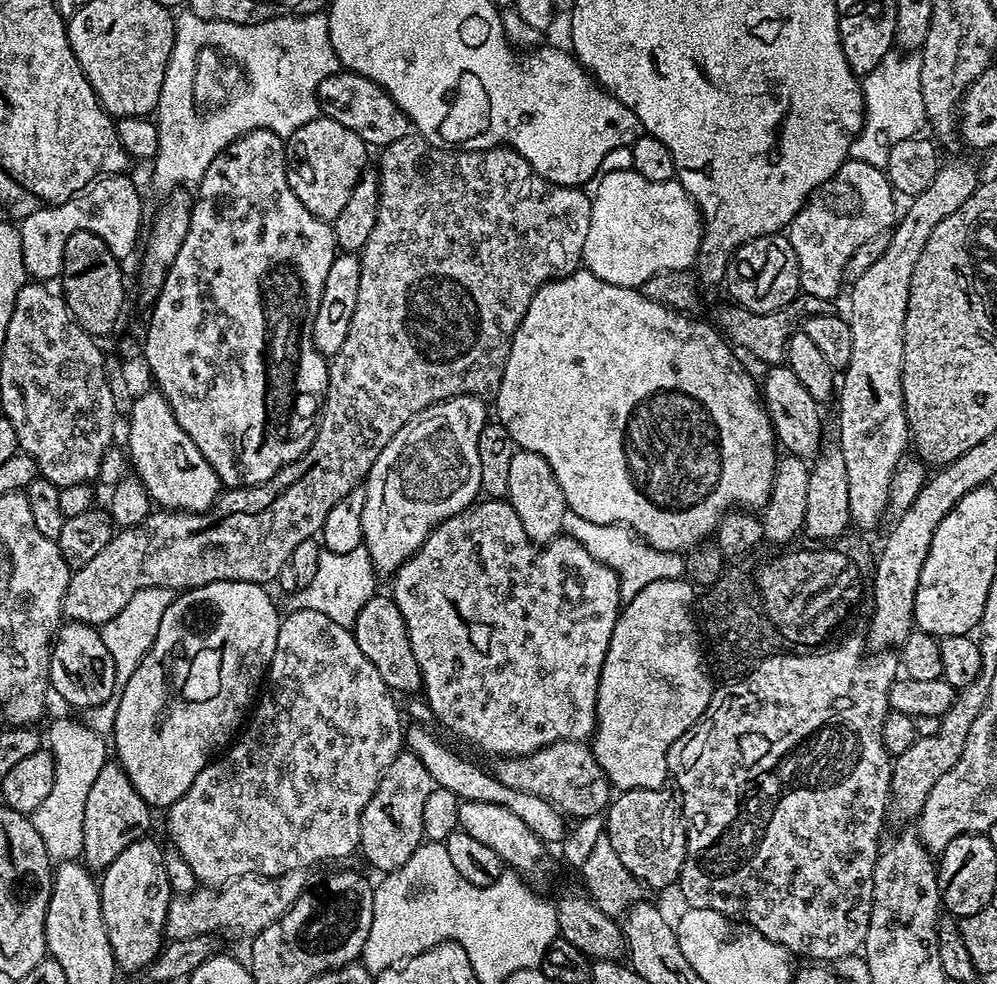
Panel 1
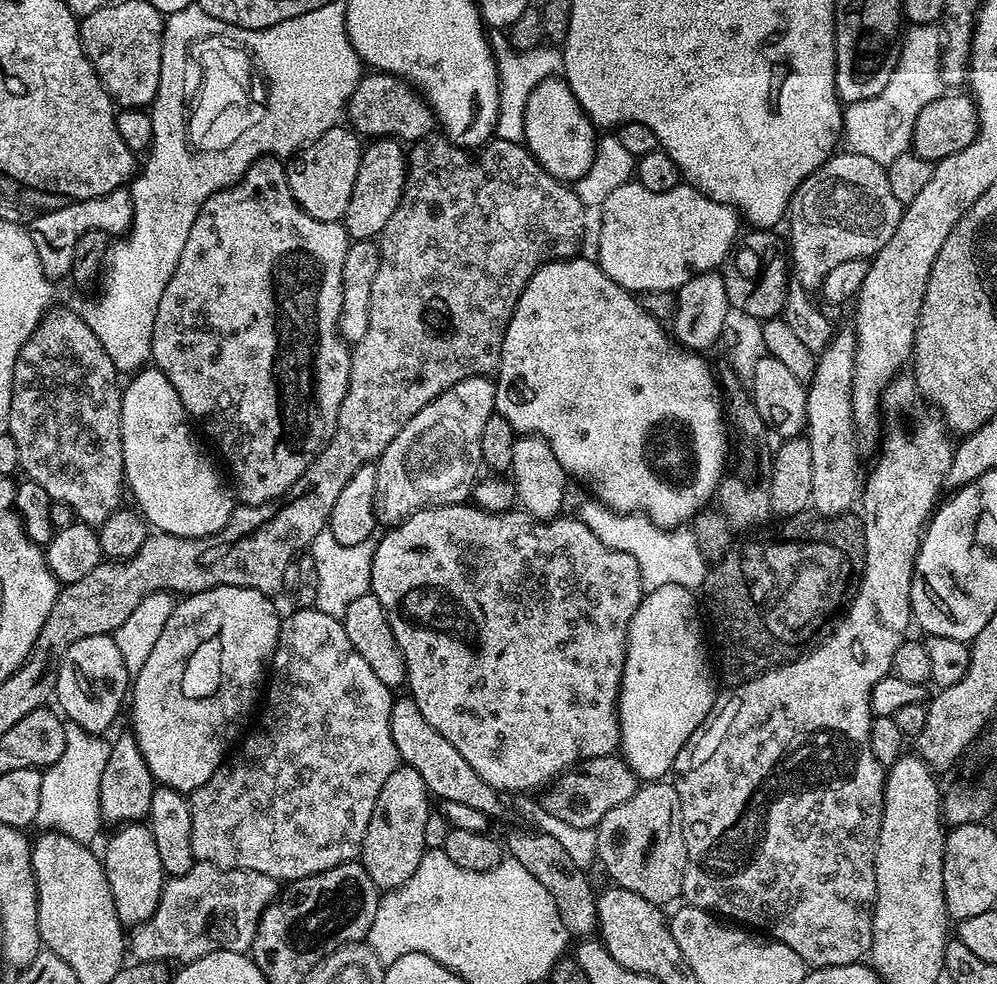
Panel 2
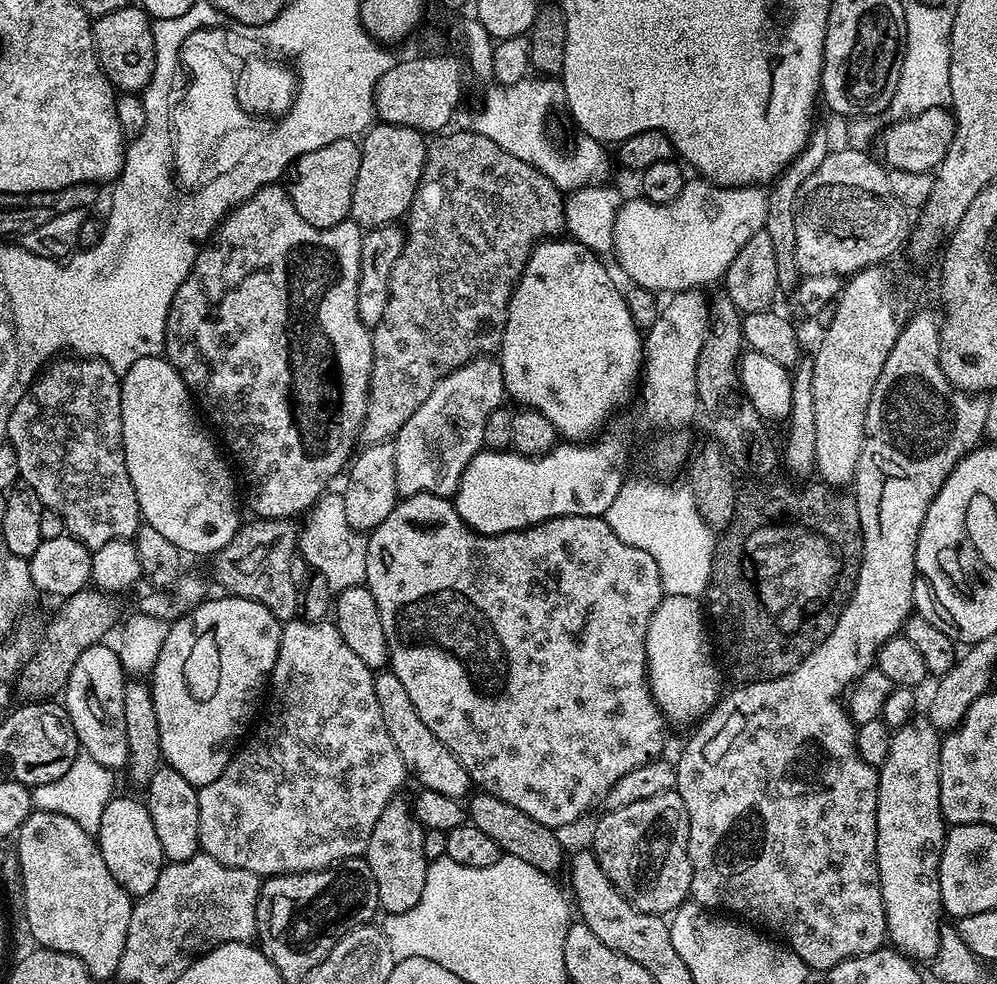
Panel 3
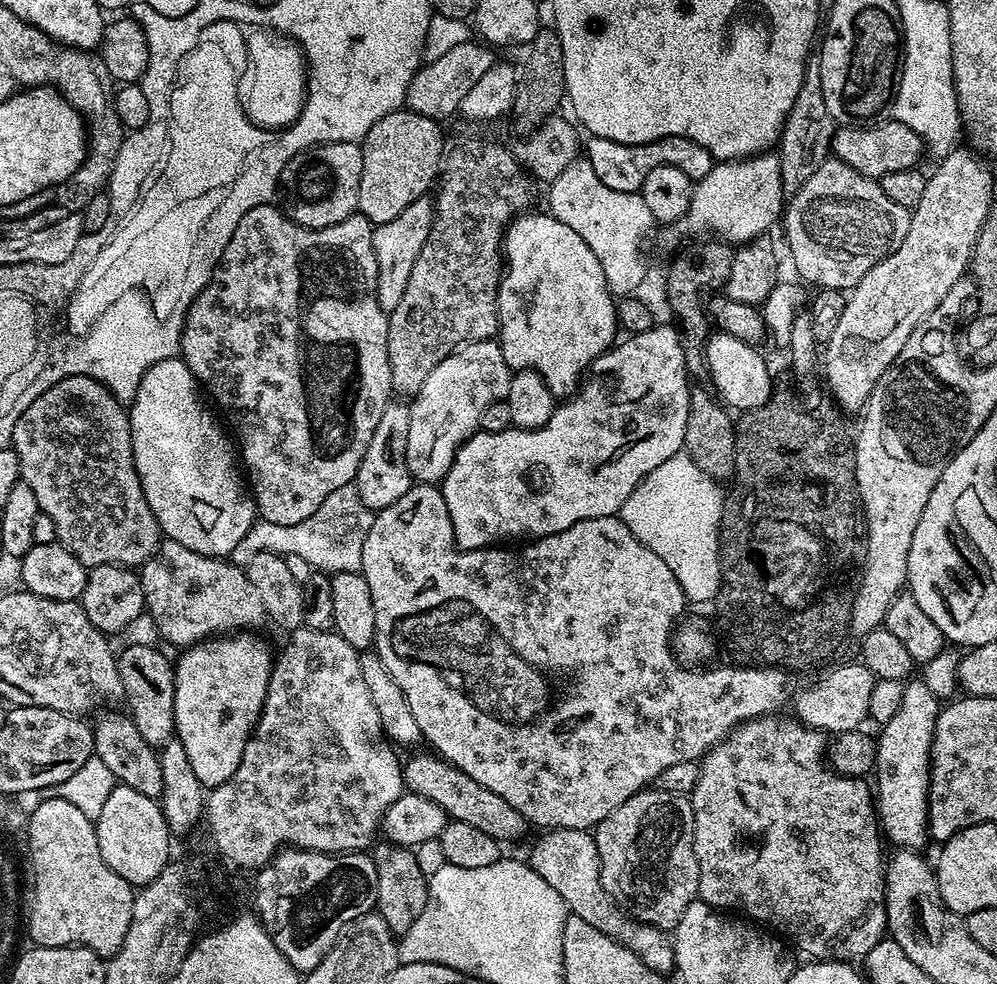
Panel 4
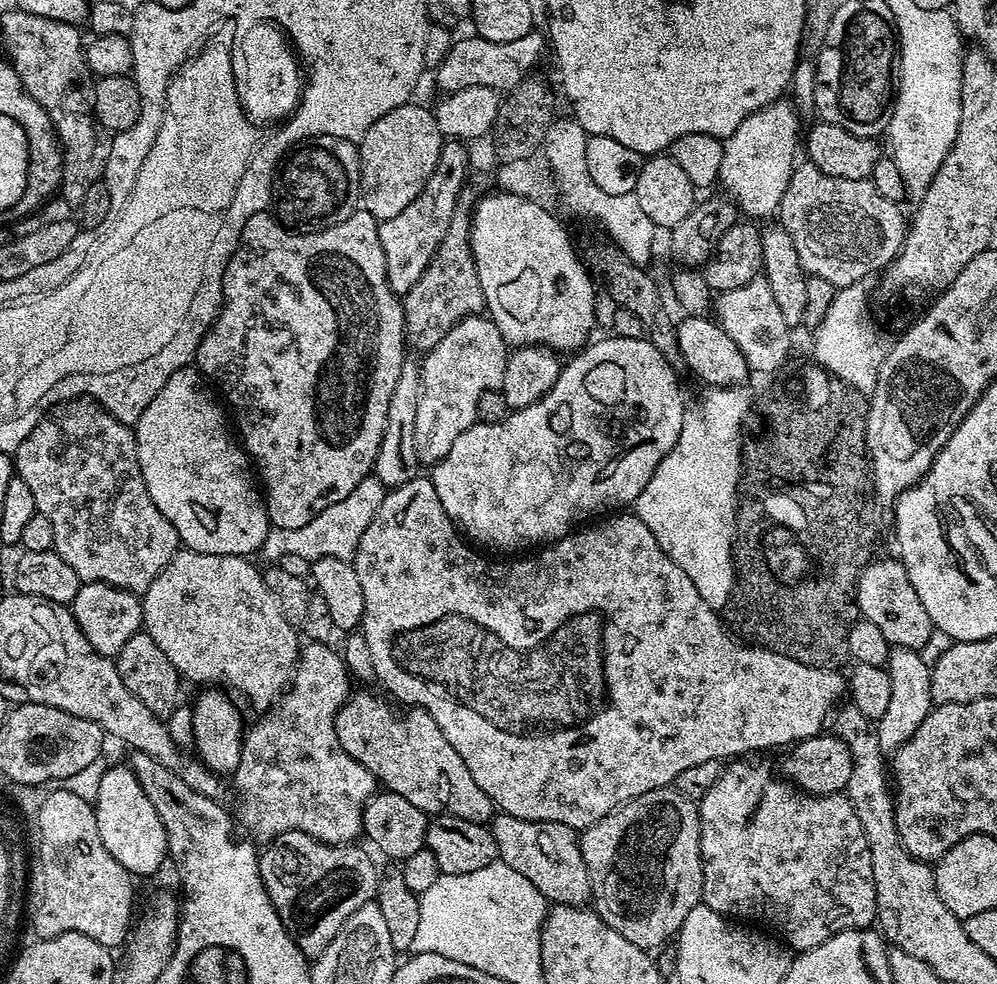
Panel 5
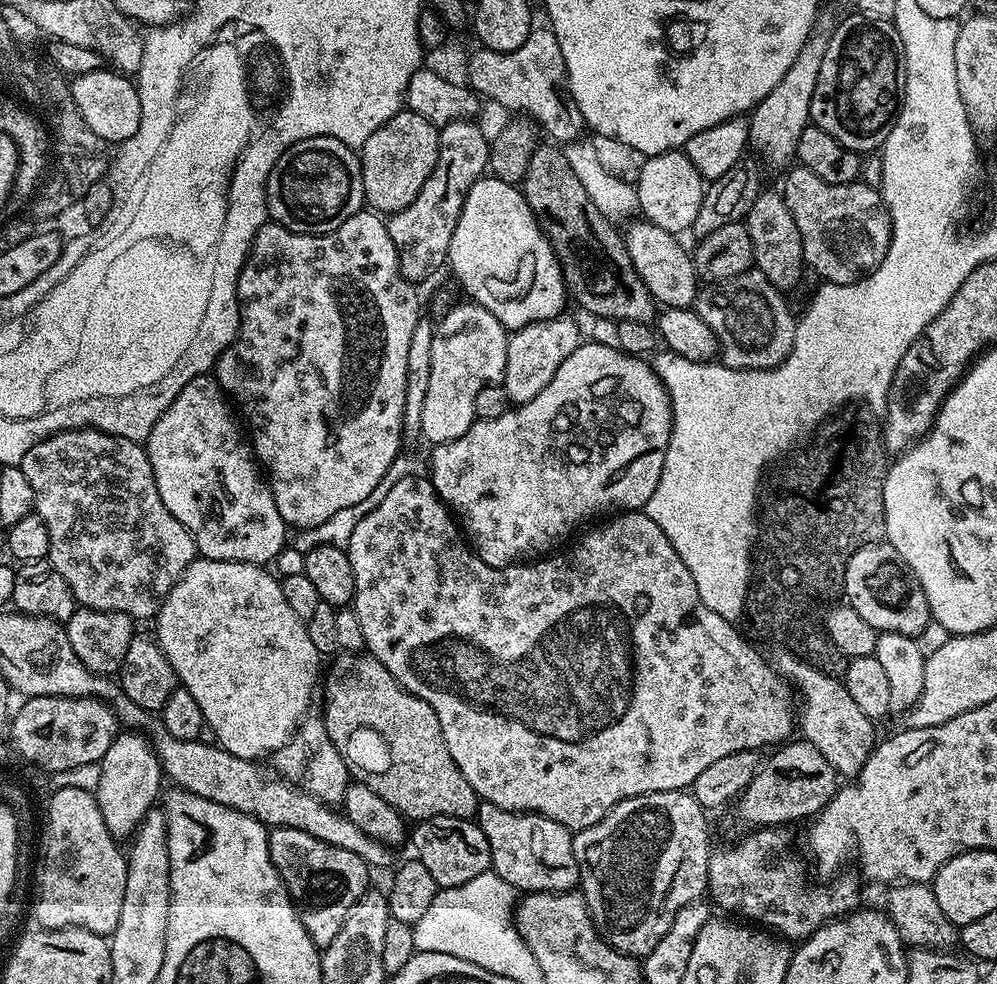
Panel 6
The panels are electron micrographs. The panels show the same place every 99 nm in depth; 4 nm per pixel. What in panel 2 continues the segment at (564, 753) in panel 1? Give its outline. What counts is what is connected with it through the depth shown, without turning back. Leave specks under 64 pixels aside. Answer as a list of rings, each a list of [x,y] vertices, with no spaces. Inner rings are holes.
[[[619,755],[595,756],[585,760],[582,767],[577,766],[563,776],[557,776],[554,786],[543,793],[542,805],[550,814],[570,822],[571,826],[595,829],[614,806],[622,806],[622,802],[634,798],[637,787],[636,772]]]

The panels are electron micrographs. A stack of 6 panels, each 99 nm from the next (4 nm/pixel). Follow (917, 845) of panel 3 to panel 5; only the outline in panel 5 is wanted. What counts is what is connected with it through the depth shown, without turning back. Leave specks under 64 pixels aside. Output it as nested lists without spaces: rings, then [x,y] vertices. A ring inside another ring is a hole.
[[[892,648],[888,654],[886,665],[890,676],[891,697],[887,704],[886,714],[875,721],[874,727],[880,739],[880,748],[886,754],[895,753],[912,737],[914,730],[922,726],[922,722],[932,712],[932,669],[929,661],[924,661],[915,648]]]

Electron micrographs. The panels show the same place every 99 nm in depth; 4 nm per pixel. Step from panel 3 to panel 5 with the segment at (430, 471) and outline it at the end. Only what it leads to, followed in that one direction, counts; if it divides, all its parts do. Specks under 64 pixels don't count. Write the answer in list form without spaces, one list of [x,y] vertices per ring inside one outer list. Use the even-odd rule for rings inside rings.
[[[484,314],[468,316],[458,322],[449,330],[446,338],[438,342],[438,346],[427,352],[420,368],[422,394],[418,398],[418,419],[414,422],[414,444],[421,465],[431,466],[446,458],[446,454],[450,454],[450,446],[454,446],[458,437],[470,430],[472,424],[477,423],[478,398],[482,398],[482,394],[487,392],[503,389],[509,355],[509,345],[505,344],[498,326]]]

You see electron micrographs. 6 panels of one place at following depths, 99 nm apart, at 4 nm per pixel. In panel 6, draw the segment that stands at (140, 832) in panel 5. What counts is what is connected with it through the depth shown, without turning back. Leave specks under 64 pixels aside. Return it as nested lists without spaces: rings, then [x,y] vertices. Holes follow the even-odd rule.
[[[124,730],[116,735],[114,742],[110,742],[110,750],[106,750],[106,754],[100,760],[99,766],[98,786],[94,795],[98,806],[102,810],[102,818],[106,818],[106,826],[112,836],[117,838],[131,837],[135,833],[136,827],[143,822],[144,816],[153,811],[155,804],[152,803],[155,800],[157,803],[158,797],[161,795],[162,769],[160,759],[156,757],[156,752],[152,749],[147,735],[136,730]]]

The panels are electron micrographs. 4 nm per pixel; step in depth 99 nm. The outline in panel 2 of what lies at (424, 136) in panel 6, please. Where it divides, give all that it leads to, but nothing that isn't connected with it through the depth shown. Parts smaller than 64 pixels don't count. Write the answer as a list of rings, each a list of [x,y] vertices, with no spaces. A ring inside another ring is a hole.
[[[376,138],[363,145],[358,162],[358,178],[350,190],[350,202],[344,211],[343,225],[352,240],[376,240],[398,208],[408,180],[408,153],[395,138]]]

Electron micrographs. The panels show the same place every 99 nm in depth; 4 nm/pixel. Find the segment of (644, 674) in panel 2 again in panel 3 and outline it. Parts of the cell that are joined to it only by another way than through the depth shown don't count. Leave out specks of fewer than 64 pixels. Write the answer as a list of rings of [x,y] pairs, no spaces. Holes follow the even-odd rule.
[[[665,595],[651,616],[647,634],[647,658],[648,658],[648,681],[652,696],[659,703],[660,710],[669,721],[693,723],[715,707],[724,682],[719,667],[710,662],[710,650],[706,644],[706,634],[702,628],[703,605],[694,596],[688,595]]]

